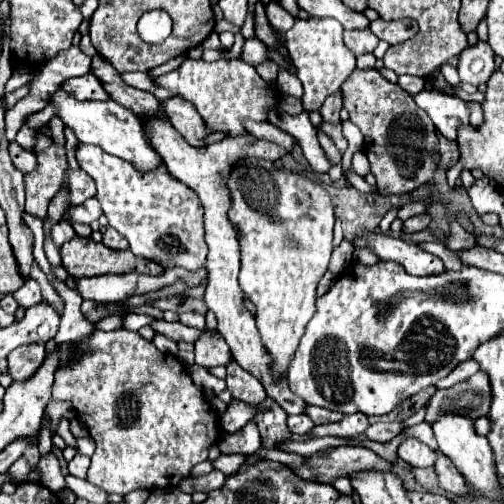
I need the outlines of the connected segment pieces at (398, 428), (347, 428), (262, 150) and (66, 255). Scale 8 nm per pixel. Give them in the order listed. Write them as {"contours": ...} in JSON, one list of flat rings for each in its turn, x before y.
{"contours":[[[374,423,368,427,366,431,366,437,370,437,372,441,390,441,394,439,398,433,404,431,404,425,402,423]],[[354,413,350,417,344,417,340,423,326,423,326,425,314,425,314,431,310,431,312,437,324,437,324,435,336,435,336,437,356,437,364,433,368,427,368,417]],[[160,105,156,115,152,115,152,117,142,115,142,125,146,129,146,135,152,143,152,147,156,149,158,155,162,155,166,167,170,169,170,175,174,175,178,181,182,181,190,189,194,189,196,195,202,201,204,229,206,229,206,243,208,243,208,261,206,261,208,287,206,287,204,301,206,301,208,309,218,319,218,333,222,333,222,337,228,341,228,347,232,351,234,361,244,371,248,371,250,375,254,375,262,383,262,387,264,387,264,391,270,399,274,399,288,415,306,413,308,403,290,391,286,379,278,379,278,383,274,383,270,379,270,357,266,355,266,351,262,351,262,341,260,341,260,335,258,335,258,329,256,329,256,321,250,315,250,311,244,307,242,289,238,287,240,247,238,247,236,231,234,231,234,227,232,227,232,223,228,221,228,215,226,215,226,211,230,209,230,197,226,193,226,185,224,185,224,179,222,179,222,175,228,175,232,165,238,159,260,157,260,159,272,159,274,161,274,159,284,157,288,153,288,149,282,147,282,145,276,145,272,141,256,139,250,133,236,135,234,139,224,139,224,141,214,143,214,145,204,147,204,149,194,149,194,147,184,143,182,135,178,135,178,131,170,123,162,105]],[[74,237,60,247,62,267,68,271,70,277,98,277,108,273,146,273,146,275,160,275,164,269,148,261,144,257,136,257,130,249,114,251,102,243,94,243,90,237]]]}

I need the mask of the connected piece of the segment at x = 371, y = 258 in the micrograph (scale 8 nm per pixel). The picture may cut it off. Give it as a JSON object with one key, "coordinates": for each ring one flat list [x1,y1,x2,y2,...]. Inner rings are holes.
{"coordinates":[[360,247,354,251,354,261,358,259,358,263,362,265,372,265,372,263,378,263,378,255,374,255,372,251,368,251,368,247]]}

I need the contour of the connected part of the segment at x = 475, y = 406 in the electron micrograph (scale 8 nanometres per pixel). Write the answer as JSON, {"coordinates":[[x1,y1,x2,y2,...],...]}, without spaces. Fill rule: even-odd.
{"coordinates":[[478,371,470,379,450,389,436,391,426,411,426,423,434,423,434,419,442,413,460,413,472,419,488,415,490,399,492,399,488,381,490,379,486,379,486,373]]}

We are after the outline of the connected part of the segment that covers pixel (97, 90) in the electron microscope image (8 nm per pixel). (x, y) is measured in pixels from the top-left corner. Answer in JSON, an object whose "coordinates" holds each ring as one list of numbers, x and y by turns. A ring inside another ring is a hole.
{"coordinates":[[82,75,82,77,74,77,66,83,66,91,70,91,70,95,74,95,74,99,84,99,84,101,106,101,110,99,110,95,104,91,102,83,92,75]]}

